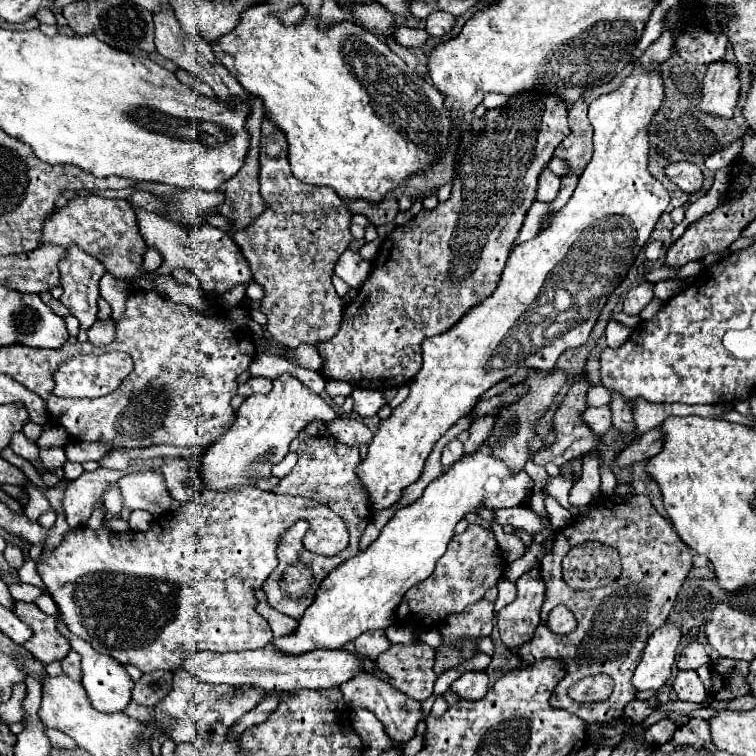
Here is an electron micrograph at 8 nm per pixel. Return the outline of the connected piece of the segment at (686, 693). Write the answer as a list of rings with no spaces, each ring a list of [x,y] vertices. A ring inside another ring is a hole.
[[[678,671],[672,687],[678,693],[680,701],[702,703],[706,699],[706,689],[704,689],[702,681],[698,679],[696,671]]]

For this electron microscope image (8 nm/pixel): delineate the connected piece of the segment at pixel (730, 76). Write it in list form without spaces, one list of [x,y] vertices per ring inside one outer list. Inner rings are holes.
[[[734,61],[710,63],[702,87],[702,111],[730,119],[740,95],[738,67]]]

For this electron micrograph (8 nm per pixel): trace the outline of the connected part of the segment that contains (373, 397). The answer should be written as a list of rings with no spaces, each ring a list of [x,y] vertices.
[[[354,389],[352,397],[354,397],[354,411],[362,417],[376,415],[378,409],[386,405],[384,393],[374,391],[374,389]]]

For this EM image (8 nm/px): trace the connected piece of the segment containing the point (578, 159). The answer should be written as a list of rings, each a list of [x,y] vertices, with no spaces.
[[[630,63],[624,73],[616,75],[610,83],[606,85],[600,85],[600,87],[594,87],[594,89],[588,89],[580,101],[576,101],[572,107],[570,107],[570,115],[568,115],[568,121],[570,121],[570,129],[572,133],[568,135],[568,139],[564,139],[556,151],[554,151],[554,157],[560,157],[564,161],[568,161],[570,169],[574,175],[580,175],[584,171],[584,165],[588,165],[590,157],[592,157],[592,151],[594,151],[594,145],[592,141],[593,127],[588,121],[588,105],[600,97],[602,93],[610,93],[614,89],[620,87],[620,83],[624,81],[624,77],[634,69],[634,63]]]

